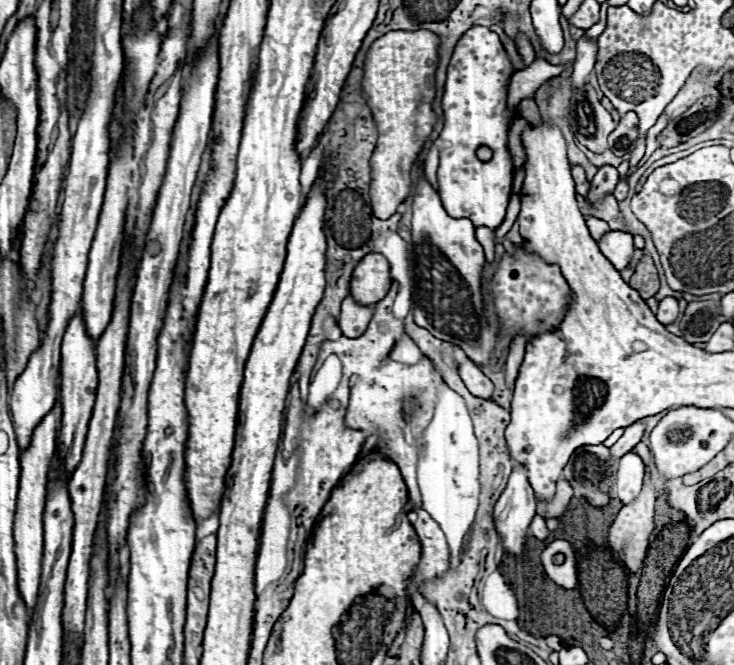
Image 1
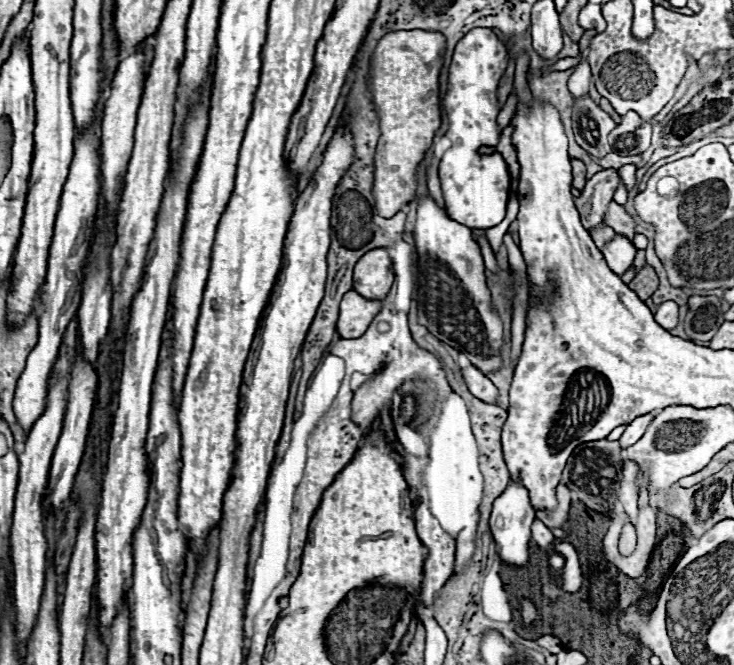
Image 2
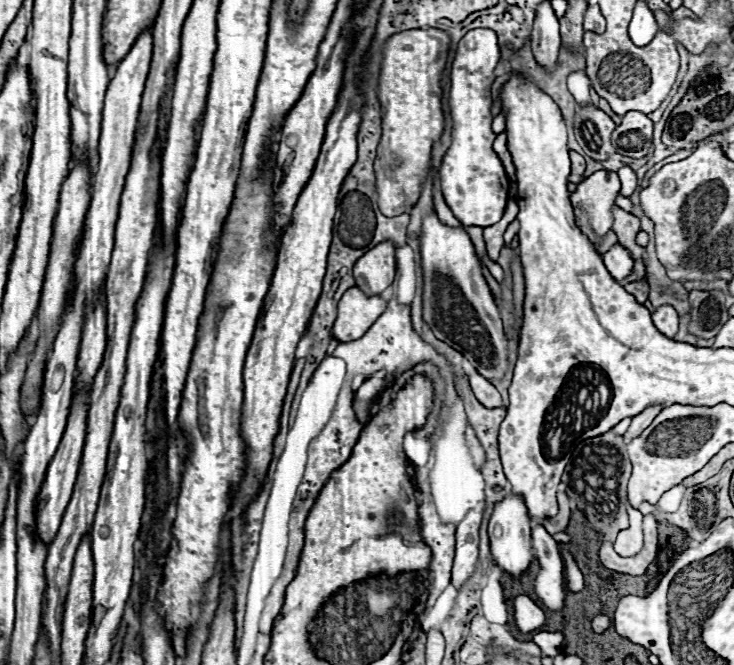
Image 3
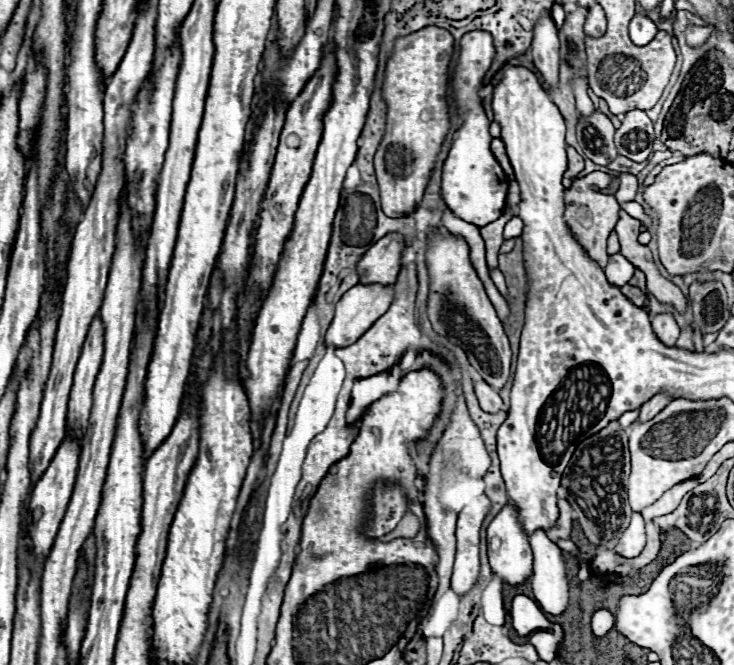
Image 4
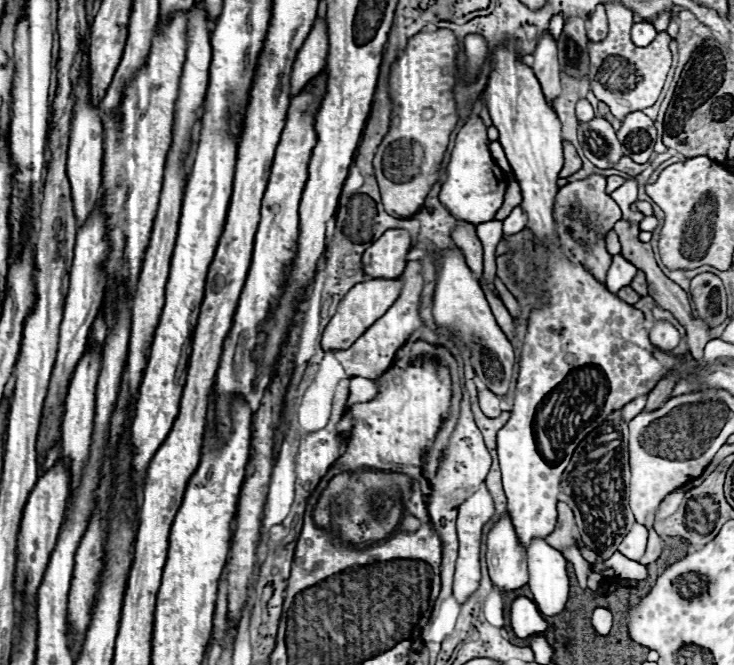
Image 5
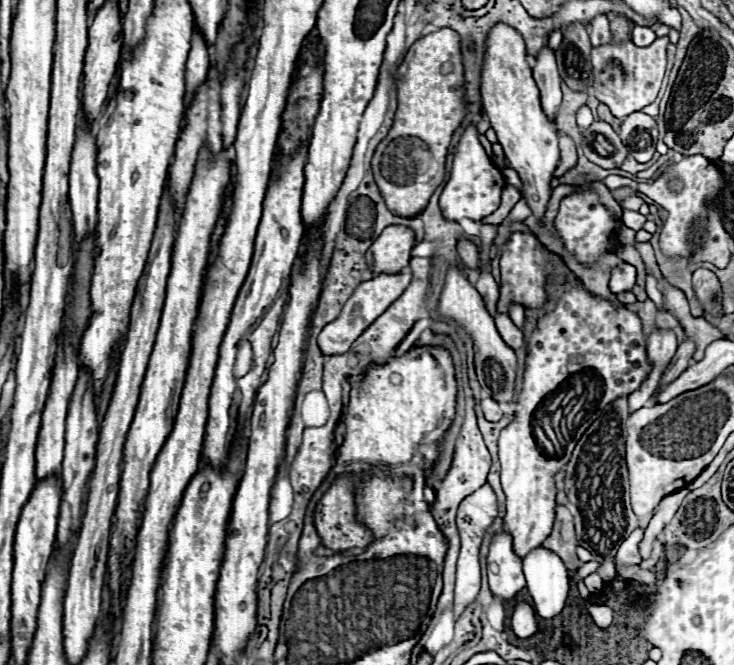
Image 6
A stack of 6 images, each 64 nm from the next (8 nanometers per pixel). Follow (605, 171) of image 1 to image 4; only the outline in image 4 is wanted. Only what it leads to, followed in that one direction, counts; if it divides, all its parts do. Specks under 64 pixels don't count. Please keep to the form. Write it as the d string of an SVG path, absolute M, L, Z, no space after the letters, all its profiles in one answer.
M592 172L592 174L584 176L584 178L574 180L572 188L564 192L564 200L566 200L566 206L568 206L568 224L570 224L572 232L574 232L574 236L584 246L584 250L588 252L588 256L592 260L596 260L600 264L600 268L604 268L604 264L608 262L606 238L614 230L614 224L616 224L618 212L620 212L620 206L618 206L616 198L614 198L614 192L608 192L612 182L614 182L612 174Z

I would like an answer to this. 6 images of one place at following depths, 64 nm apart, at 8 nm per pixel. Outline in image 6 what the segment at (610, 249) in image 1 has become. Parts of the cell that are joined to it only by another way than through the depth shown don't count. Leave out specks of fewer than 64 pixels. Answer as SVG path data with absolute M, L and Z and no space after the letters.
M620 262L620 264L612 270L612 276L610 276L610 292L618 294L618 292L632 290L634 280L636 280L636 268L634 268L632 264Z

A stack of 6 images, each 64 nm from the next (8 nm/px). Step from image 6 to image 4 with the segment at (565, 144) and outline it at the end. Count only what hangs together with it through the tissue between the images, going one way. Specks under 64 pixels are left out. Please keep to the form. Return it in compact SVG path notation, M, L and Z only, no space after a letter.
M568 146L566 152L568 152L568 170L566 170L564 178L576 180L576 176L580 174L580 170L584 170L584 158L572 146Z

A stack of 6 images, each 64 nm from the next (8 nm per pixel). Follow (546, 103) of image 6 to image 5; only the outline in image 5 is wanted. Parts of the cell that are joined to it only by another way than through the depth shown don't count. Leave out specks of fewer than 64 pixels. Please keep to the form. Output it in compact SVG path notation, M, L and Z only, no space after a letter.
M550 30L542 32L536 50L532 52L534 64L532 70L536 78L540 80L540 86L544 90L544 96L548 102L552 102L560 94L560 70L558 70L558 56L556 56L556 40L552 38Z

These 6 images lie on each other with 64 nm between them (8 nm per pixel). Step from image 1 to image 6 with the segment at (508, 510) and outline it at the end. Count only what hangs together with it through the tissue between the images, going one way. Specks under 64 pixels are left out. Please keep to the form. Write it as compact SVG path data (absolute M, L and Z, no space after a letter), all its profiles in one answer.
M506 530L492 536L488 552L488 584L492 594L504 602L514 598L526 586L522 558L514 552L512 536Z

